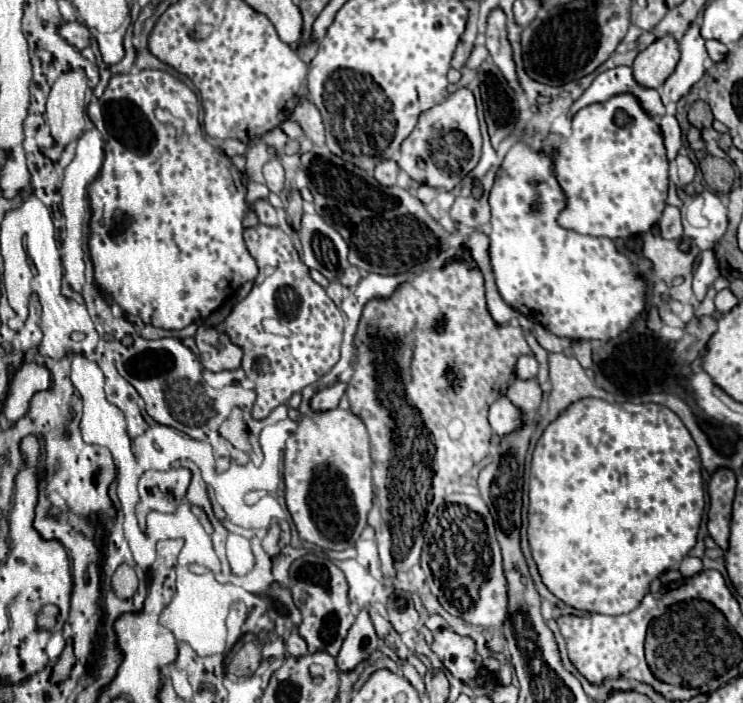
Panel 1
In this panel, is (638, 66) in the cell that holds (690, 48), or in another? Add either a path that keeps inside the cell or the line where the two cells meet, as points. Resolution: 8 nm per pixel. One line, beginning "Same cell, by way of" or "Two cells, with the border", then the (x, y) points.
Two cells, with the border (658, 90), (673, 74), (673, 71), (677, 68), (677, 63), (679, 63), (680, 49), (678, 39)

